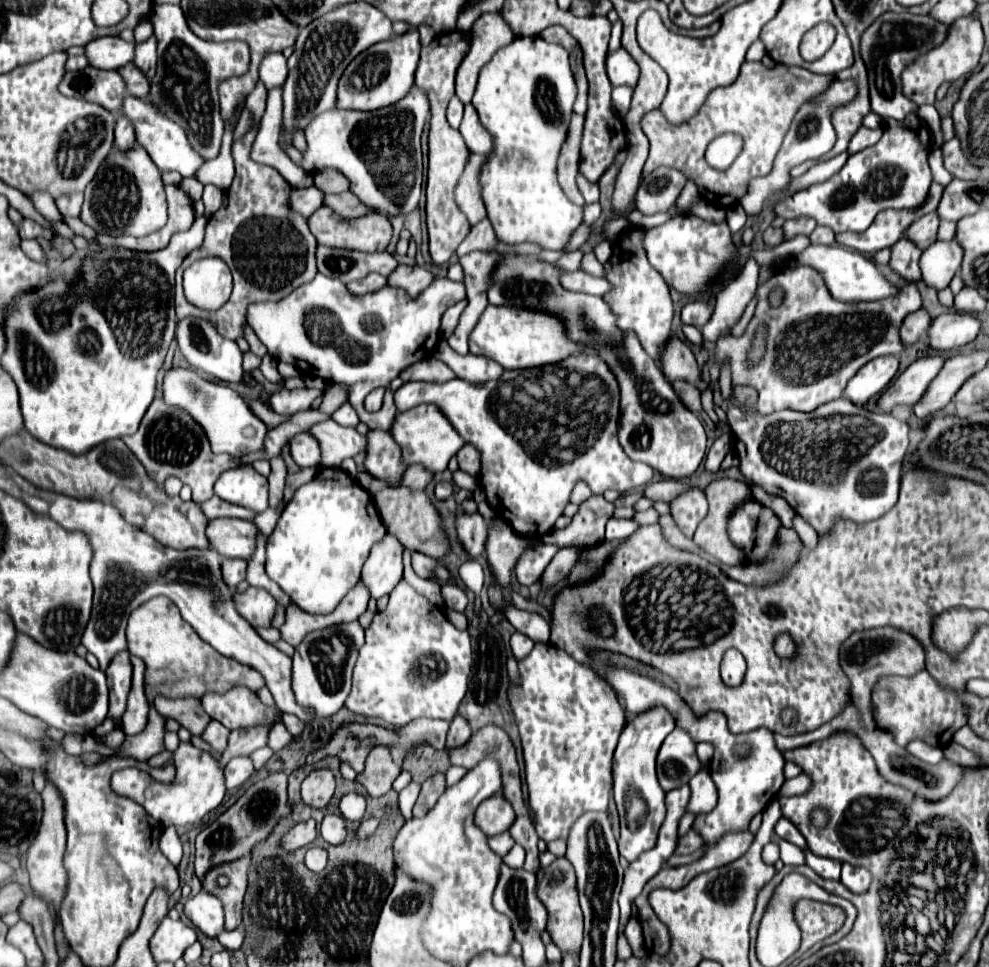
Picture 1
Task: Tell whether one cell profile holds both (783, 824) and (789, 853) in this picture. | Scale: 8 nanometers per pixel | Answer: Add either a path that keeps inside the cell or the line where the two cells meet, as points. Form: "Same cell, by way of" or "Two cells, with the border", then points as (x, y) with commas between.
Two cells, with the border (775, 838), (781, 838), (782, 840), (791, 842), (792, 844), (795, 844), (796, 846), (799, 846), (800, 848), (806, 850)

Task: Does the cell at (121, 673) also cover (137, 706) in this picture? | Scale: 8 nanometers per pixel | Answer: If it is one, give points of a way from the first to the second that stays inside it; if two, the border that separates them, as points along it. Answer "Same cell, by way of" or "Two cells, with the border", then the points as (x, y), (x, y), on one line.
Two cells, with the border (121, 729), (122, 718), (126, 713), (126, 708), (128, 705), (128, 696), (130, 695), (132, 689), (133, 666), (130, 662), (131, 655)

